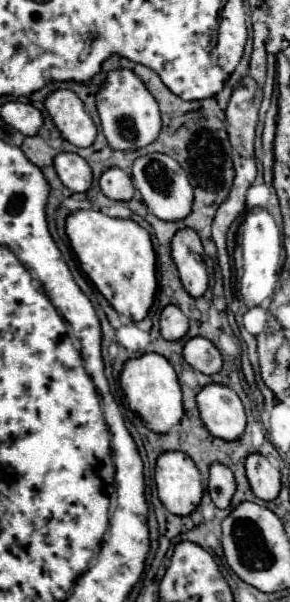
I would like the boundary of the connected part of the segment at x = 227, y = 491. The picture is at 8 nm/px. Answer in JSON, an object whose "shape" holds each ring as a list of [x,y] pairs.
{"shape":[[[215,463],[211,467],[209,495],[211,495],[213,503],[219,509],[227,509],[231,505],[231,499],[235,495],[235,477],[233,477],[233,473],[225,465]]]}

